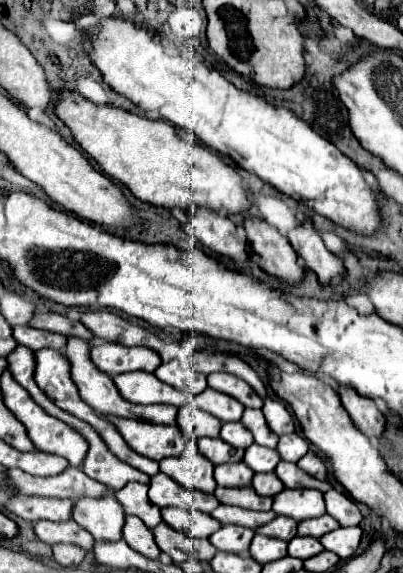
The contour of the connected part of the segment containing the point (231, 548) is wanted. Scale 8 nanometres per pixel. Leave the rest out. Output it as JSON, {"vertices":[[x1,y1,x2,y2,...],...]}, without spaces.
{"vertices":[[225,524,215,534,211,534,209,540,217,550,241,554,249,548,253,534,255,532,251,528,243,528,243,526,237,526,237,524]]}

